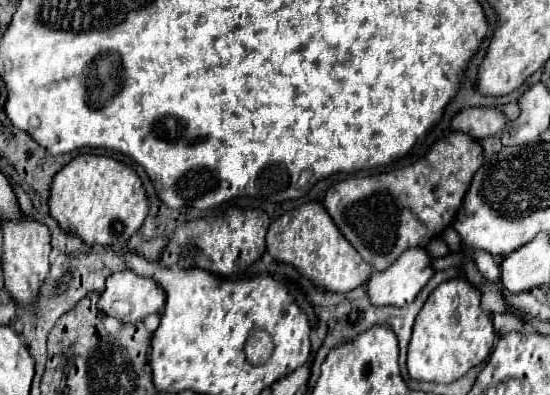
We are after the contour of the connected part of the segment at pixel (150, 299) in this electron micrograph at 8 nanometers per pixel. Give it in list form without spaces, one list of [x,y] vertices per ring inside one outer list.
[[[133,270],[111,274],[97,304],[103,314],[121,322],[139,322],[149,314],[159,314],[163,306],[163,290],[151,278],[143,278]]]

